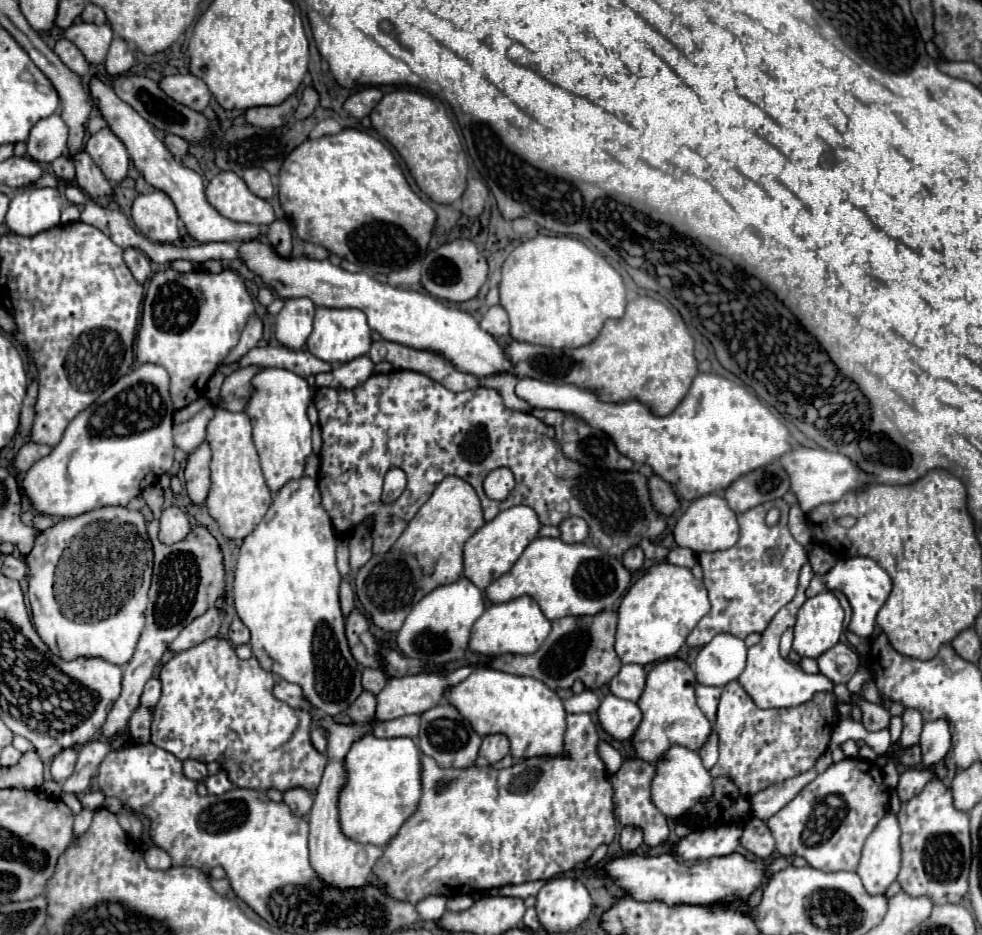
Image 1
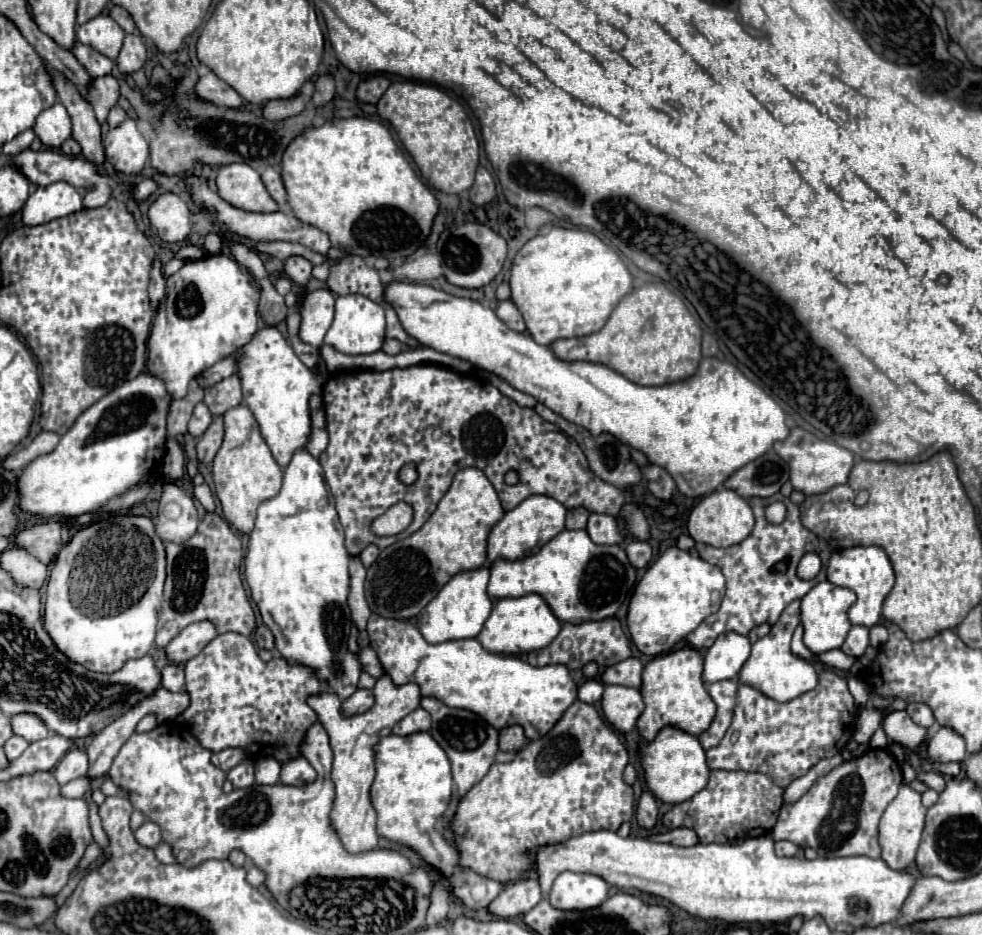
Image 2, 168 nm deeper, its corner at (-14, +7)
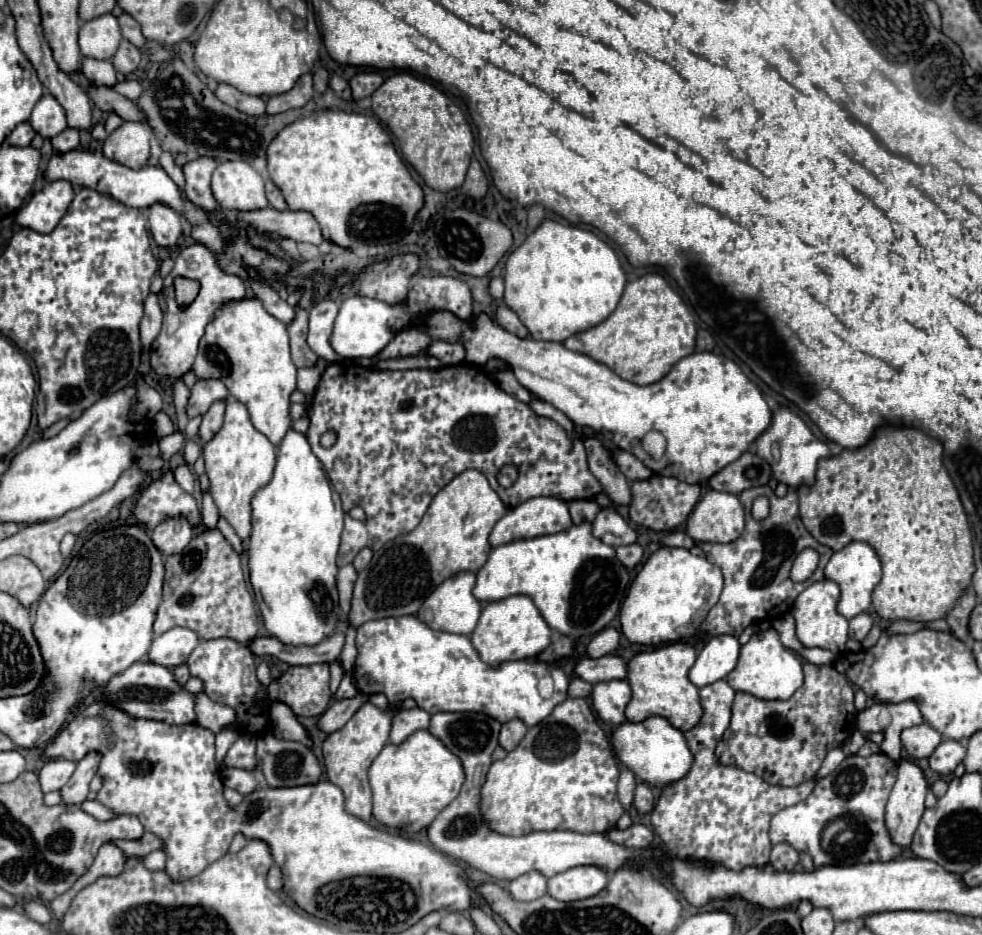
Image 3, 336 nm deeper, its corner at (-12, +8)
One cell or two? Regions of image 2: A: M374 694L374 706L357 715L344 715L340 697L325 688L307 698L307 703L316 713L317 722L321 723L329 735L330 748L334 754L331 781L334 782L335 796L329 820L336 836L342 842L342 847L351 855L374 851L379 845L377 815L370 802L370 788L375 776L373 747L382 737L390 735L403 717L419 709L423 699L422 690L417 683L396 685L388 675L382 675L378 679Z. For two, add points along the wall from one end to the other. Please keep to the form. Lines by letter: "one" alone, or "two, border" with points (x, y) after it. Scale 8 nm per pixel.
A: one

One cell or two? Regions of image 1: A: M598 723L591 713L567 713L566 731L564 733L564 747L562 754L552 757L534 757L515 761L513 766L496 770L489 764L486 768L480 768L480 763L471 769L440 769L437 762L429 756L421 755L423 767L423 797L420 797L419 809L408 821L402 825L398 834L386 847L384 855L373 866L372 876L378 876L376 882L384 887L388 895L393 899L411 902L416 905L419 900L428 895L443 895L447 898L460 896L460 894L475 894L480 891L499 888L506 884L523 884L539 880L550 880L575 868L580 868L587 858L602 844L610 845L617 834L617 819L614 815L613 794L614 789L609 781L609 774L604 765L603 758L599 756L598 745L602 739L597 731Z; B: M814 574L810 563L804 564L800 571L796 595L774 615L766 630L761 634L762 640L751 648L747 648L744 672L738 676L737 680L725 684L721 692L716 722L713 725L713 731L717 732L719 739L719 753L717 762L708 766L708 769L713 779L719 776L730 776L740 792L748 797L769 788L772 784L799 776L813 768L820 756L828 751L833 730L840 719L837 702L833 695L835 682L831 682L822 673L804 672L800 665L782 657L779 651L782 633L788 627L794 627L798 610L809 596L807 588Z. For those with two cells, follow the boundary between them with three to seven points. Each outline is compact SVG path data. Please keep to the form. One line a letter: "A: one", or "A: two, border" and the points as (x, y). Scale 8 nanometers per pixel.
A: one
B: two, border (737, 680), (739, 685), (760, 708), (798, 705), (818, 691), (826, 690), (832, 693)

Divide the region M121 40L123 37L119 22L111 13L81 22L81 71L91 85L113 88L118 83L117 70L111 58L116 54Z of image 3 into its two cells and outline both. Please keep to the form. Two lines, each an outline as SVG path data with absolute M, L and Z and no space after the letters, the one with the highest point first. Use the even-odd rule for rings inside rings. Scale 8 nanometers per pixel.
M111 13L81 22L79 47L83 58L111 60L121 40L119 22Z
M83 58L81 59L81 71L91 85L113 88L118 83L117 70L115 70L111 60Z

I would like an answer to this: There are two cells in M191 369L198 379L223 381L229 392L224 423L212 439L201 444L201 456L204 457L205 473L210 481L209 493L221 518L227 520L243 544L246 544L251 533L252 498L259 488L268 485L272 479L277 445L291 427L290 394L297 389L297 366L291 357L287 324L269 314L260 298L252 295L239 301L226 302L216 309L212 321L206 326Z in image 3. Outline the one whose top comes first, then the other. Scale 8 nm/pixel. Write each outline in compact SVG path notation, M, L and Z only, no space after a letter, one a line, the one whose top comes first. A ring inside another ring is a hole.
M248 295L216 309L200 339L192 372L198 379L223 381L229 397L244 404L250 420L272 444L278 445L291 427L290 394L297 389L297 366L289 346L287 324L269 314L260 298Z
M229 397L224 423L212 439L201 444L201 456L204 457L205 473L210 481L209 493L221 518L227 520L243 544L248 543L251 533L251 501L256 491L268 485L272 479L277 445L254 428L246 406L234 397Z

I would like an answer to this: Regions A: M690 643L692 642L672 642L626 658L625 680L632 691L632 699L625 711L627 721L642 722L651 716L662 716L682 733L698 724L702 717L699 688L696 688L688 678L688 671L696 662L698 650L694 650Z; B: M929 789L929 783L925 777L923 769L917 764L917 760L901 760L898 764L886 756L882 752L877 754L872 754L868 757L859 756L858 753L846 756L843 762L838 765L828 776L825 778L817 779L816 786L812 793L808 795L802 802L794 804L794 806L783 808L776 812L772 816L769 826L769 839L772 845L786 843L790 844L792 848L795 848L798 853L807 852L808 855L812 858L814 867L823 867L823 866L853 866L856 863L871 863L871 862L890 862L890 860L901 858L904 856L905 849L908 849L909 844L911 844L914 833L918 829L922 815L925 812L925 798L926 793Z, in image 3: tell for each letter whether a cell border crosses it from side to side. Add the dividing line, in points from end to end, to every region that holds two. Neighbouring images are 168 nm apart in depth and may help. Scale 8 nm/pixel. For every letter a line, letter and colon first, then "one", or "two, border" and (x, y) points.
A: one
B: two, border (897, 764), (895, 782), (884, 808), (884, 822), (891, 839), (904, 849)

